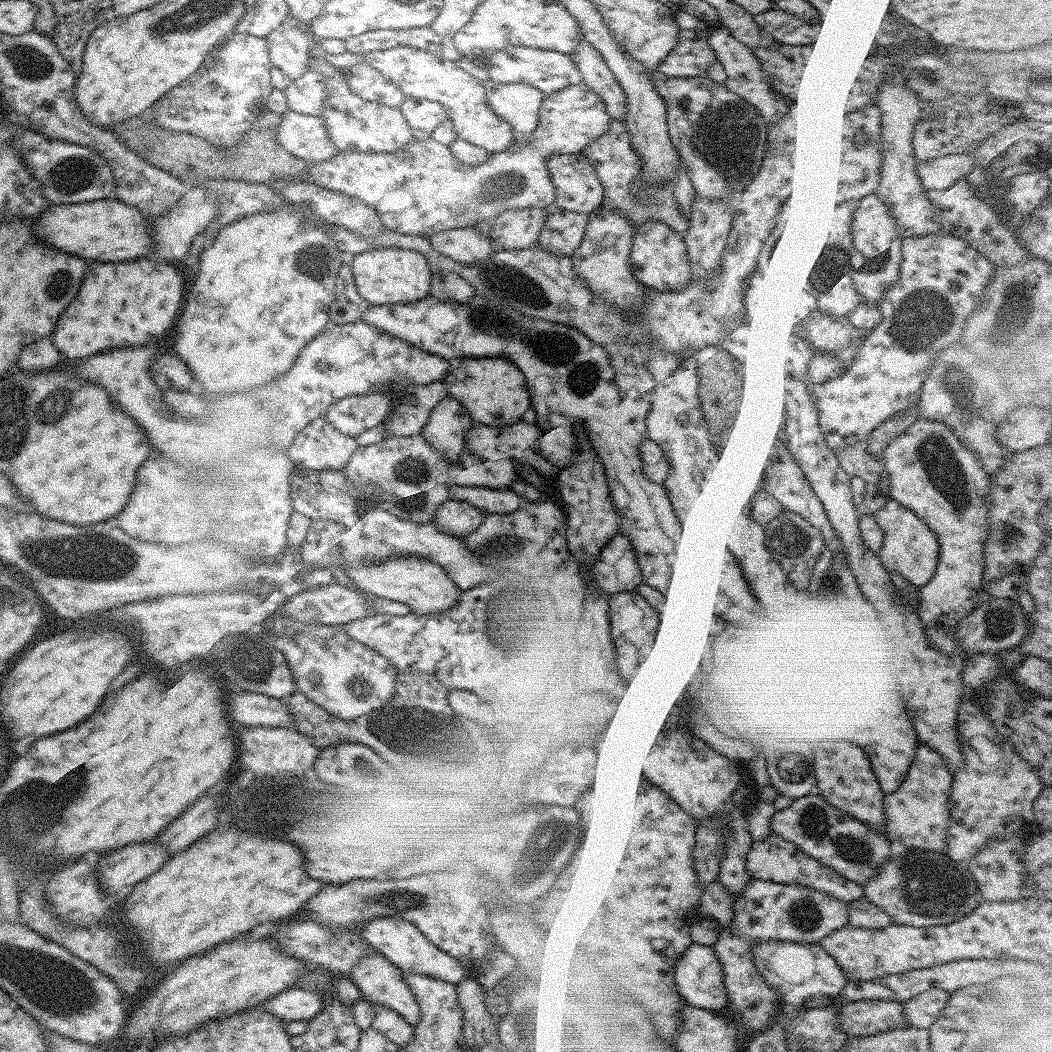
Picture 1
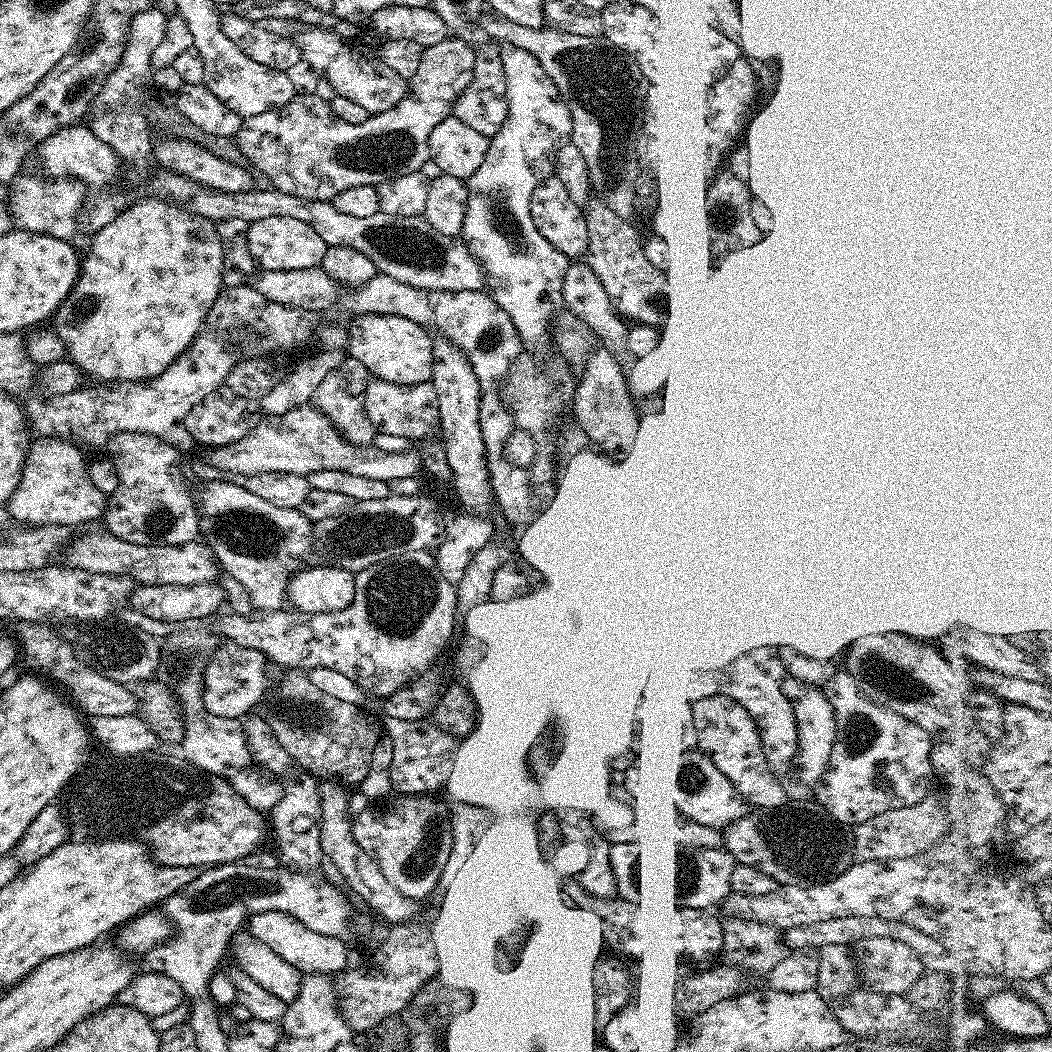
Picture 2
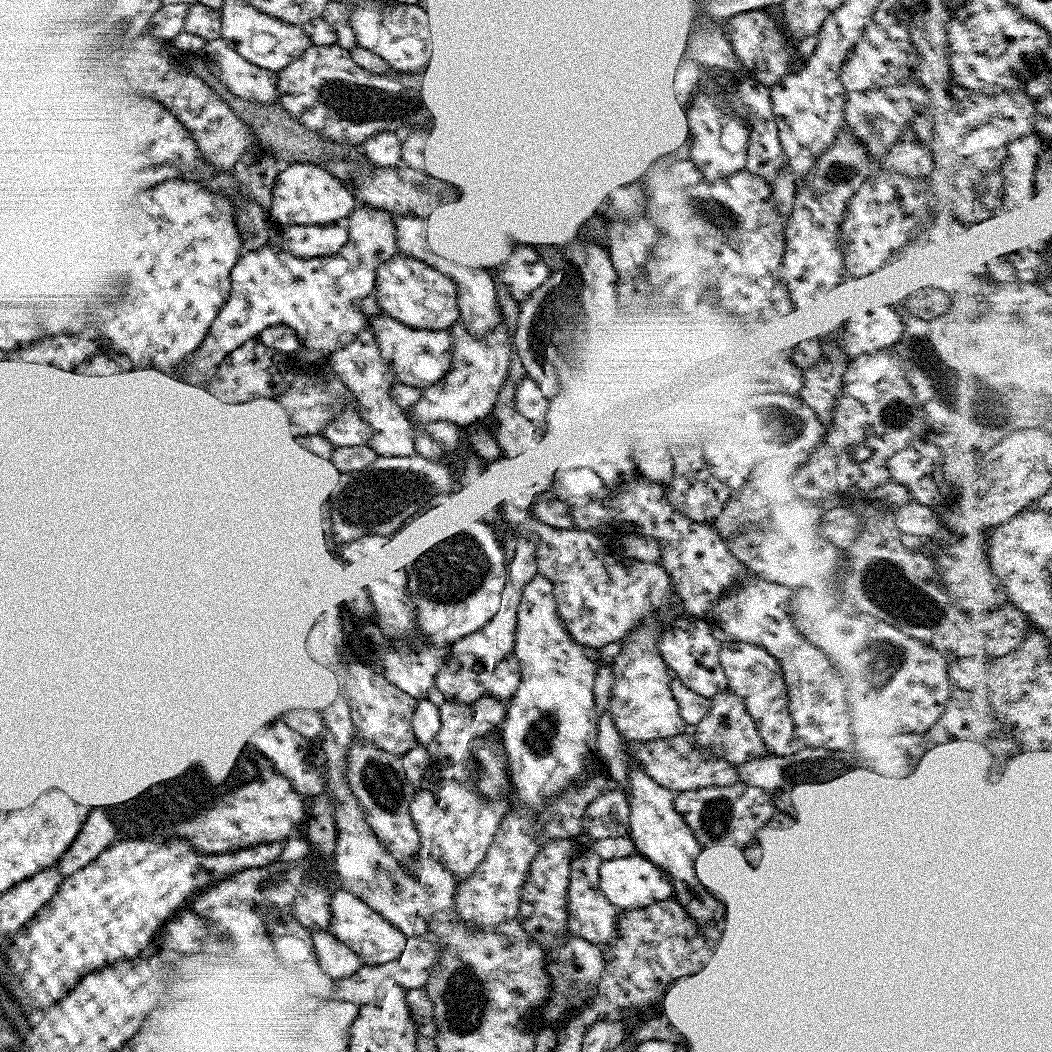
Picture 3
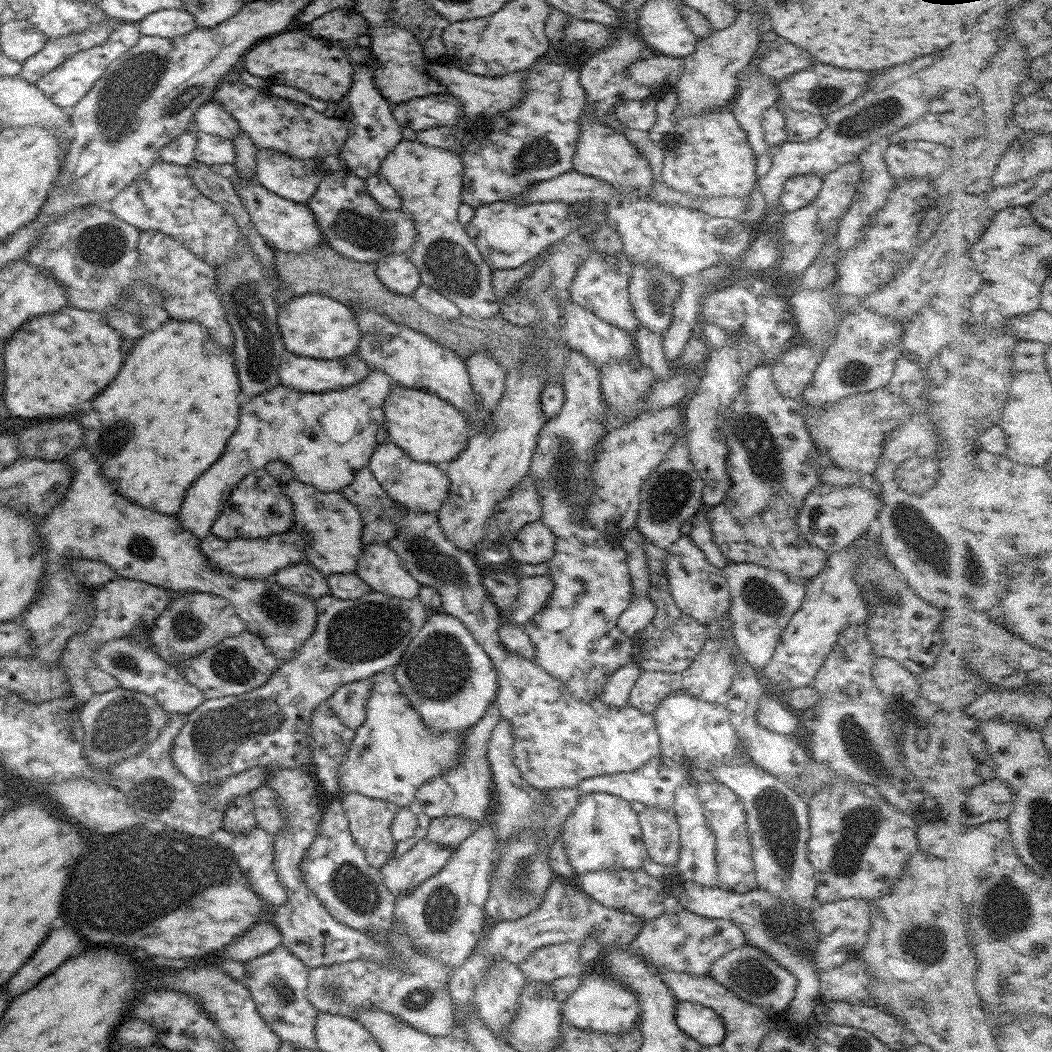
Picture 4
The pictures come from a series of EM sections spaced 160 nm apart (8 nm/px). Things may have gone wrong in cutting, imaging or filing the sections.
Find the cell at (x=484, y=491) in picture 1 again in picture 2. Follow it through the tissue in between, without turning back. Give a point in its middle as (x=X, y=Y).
(x=351, y=484)

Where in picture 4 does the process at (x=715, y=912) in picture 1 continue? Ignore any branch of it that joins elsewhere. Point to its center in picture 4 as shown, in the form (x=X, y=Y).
(x=704, y=1025)

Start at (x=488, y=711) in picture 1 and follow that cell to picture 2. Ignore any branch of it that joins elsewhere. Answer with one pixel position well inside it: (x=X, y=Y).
(x=334, y=683)

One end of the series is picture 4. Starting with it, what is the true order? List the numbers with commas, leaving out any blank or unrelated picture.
4, 3, 2, 1

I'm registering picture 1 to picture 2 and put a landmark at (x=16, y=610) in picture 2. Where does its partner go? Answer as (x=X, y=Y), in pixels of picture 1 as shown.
(x=108, y=636)

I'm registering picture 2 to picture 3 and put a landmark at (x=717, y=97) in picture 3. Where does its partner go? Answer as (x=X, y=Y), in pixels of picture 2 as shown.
(x=728, y=211)

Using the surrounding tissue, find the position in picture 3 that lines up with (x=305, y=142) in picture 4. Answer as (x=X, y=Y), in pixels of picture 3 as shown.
(x=280, y=11)

